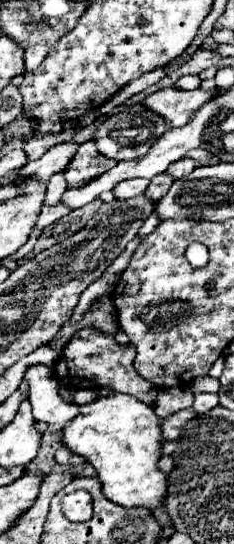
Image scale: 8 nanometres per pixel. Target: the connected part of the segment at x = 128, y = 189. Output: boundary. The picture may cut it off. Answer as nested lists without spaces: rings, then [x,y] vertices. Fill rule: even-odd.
[[[143,178],[123,180],[123,182],[119,182],[119,184],[113,188],[113,196],[115,196],[115,198],[119,198],[119,200],[135,198],[135,196],[145,194],[147,186],[149,186],[149,180],[143,180]]]

